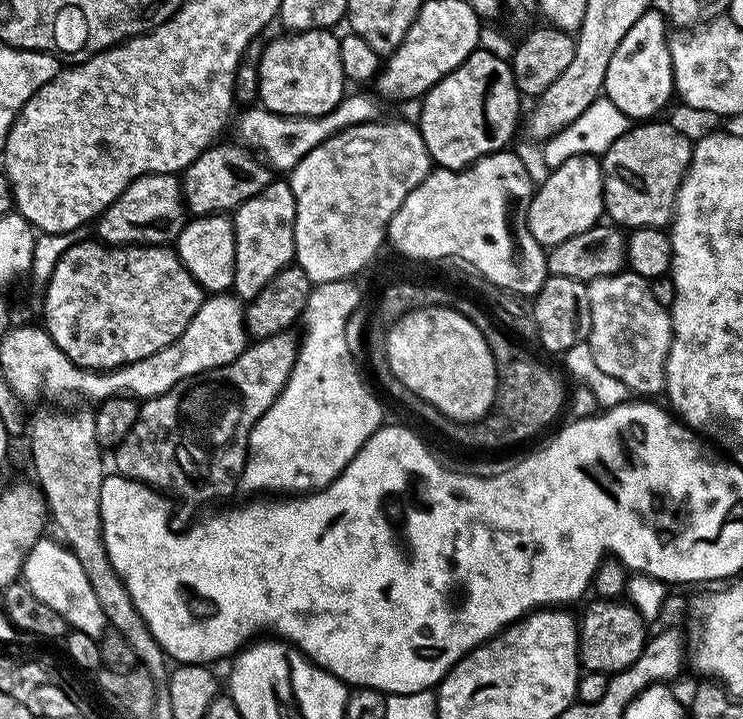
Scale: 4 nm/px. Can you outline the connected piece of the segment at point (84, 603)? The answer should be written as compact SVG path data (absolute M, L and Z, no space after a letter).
M42 538L29 550L24 559L22 569L23 583L46 606L58 610L62 618L66 618L69 629L90 634L97 638L104 635L106 621L102 614L102 606L98 606L98 597L94 595L94 589L90 586L90 578L86 578L86 570L82 570L78 558L59 539Z

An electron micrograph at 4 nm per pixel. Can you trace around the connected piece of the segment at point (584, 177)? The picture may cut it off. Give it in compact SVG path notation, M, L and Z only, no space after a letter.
M595 155L566 158L562 166L551 169L544 181L539 181L533 191L532 199L526 205L526 219L532 237L545 249L550 250L558 242L566 242L566 238L574 238L574 234L582 234L582 230L590 230L601 223L604 211L604 175L600 160Z

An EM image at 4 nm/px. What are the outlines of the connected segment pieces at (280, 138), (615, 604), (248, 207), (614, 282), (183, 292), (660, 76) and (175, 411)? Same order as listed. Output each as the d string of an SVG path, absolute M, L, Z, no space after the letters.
M352 94L345 95L341 100L340 105L334 110L330 110L324 116L279 116L270 110L266 110L263 106L248 106L243 109L244 112L240 117L237 115L236 120L236 136L235 139L239 141L243 147L253 151L269 168L275 170L280 174L291 173L294 166L298 166L298 162L302 162L302 158L306 158L306 154L310 154L310 150L314 150L314 146L318 146L326 138L330 138L336 132L340 132L343 128L353 128L359 124L371 124L379 121L381 101L375 95L369 96L352 96Z
M593 599L593 604L578 620L580 641L578 642L578 658L584 672L601 672L609 678L618 672L624 672L644 652L644 646L649 639L646 621L631 602L618 600Z
M284 178L273 179L258 195L235 209L236 269L232 288L241 301L252 301L276 274L293 263L295 213L294 194Z
M631 270L610 274L606 278L587 281L590 298L590 322L592 329L586 343L592 348L594 362L605 374L624 382L632 394L640 398L656 398L664 392L666 358L672 345L672 313L658 306L652 286L643 276Z
M85 242L70 246L58 258L57 265L54 266L54 272L50 274L48 283L43 289L44 310L42 319L44 321L42 321L42 327L48 333L49 338L56 343L58 350L62 350L62 354L66 354L66 358L70 358L70 362L74 362L80 368L89 368L92 372L110 372L113 368L121 368L124 364L138 362L142 358L150 358L150 354L158 354L158 350L173 344L182 334L182 330L186 330L190 318L194 318L194 314L198 314L202 302L206 299L206 293L201 288L200 283L188 273L186 266L182 266L179 256L176 255L171 247L109 246L103 242L95 243Z
M656 11L642 14L642 18L626 30L626 38L618 42L618 50L614 50L614 58L610 58L610 70L606 70L603 95L632 122L648 122L659 117L660 111L674 100L672 55L668 49L669 25L665 13Z
M285 331L256 340L234 362L191 376L166 394L143 401L138 422L114 449L115 471L177 496L184 504L208 504L235 493L252 428L282 394L294 368L298 340L292 335Z

